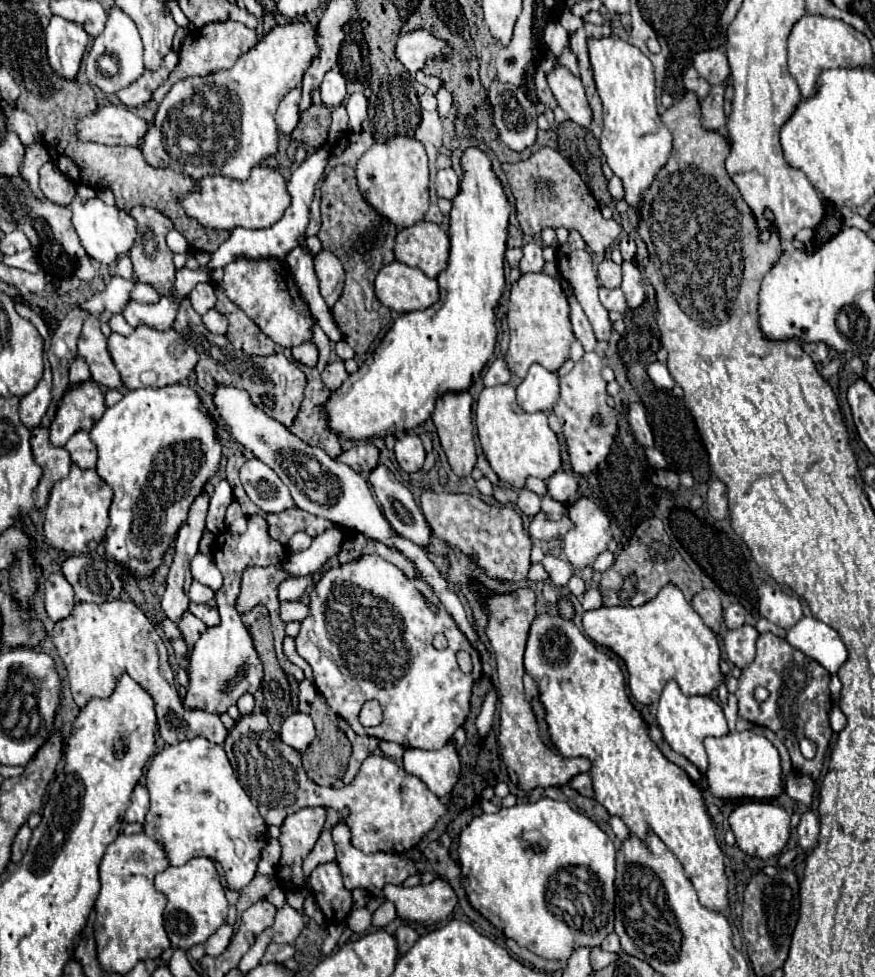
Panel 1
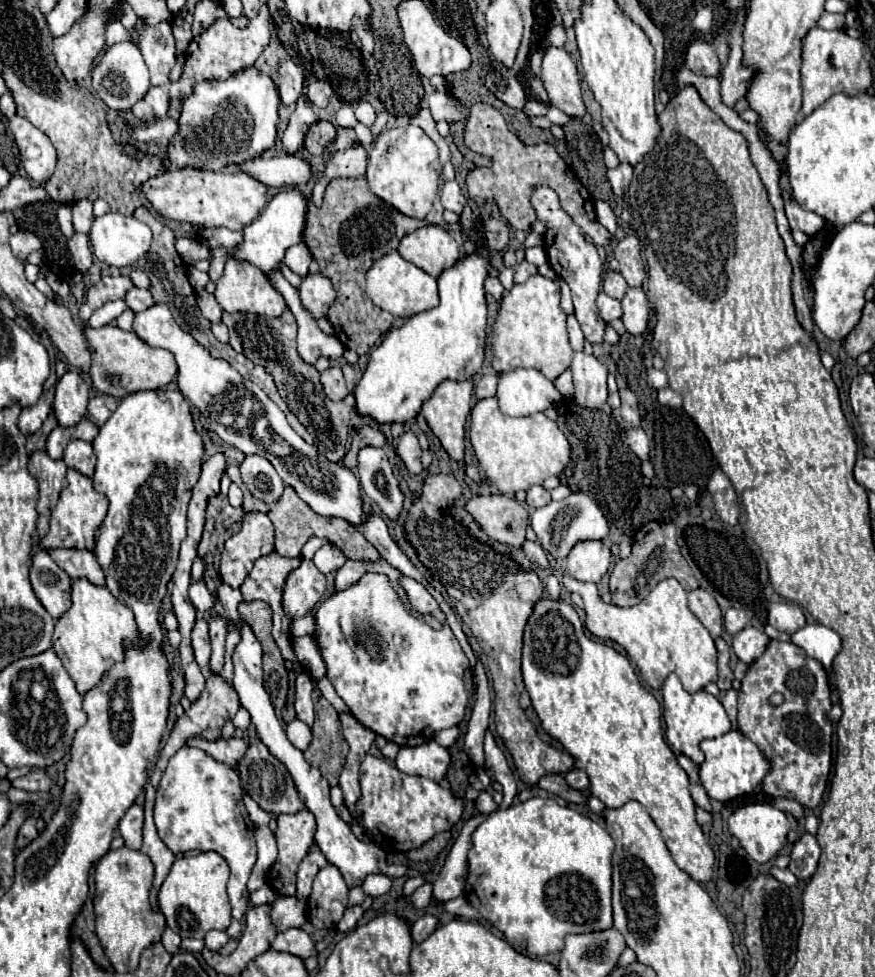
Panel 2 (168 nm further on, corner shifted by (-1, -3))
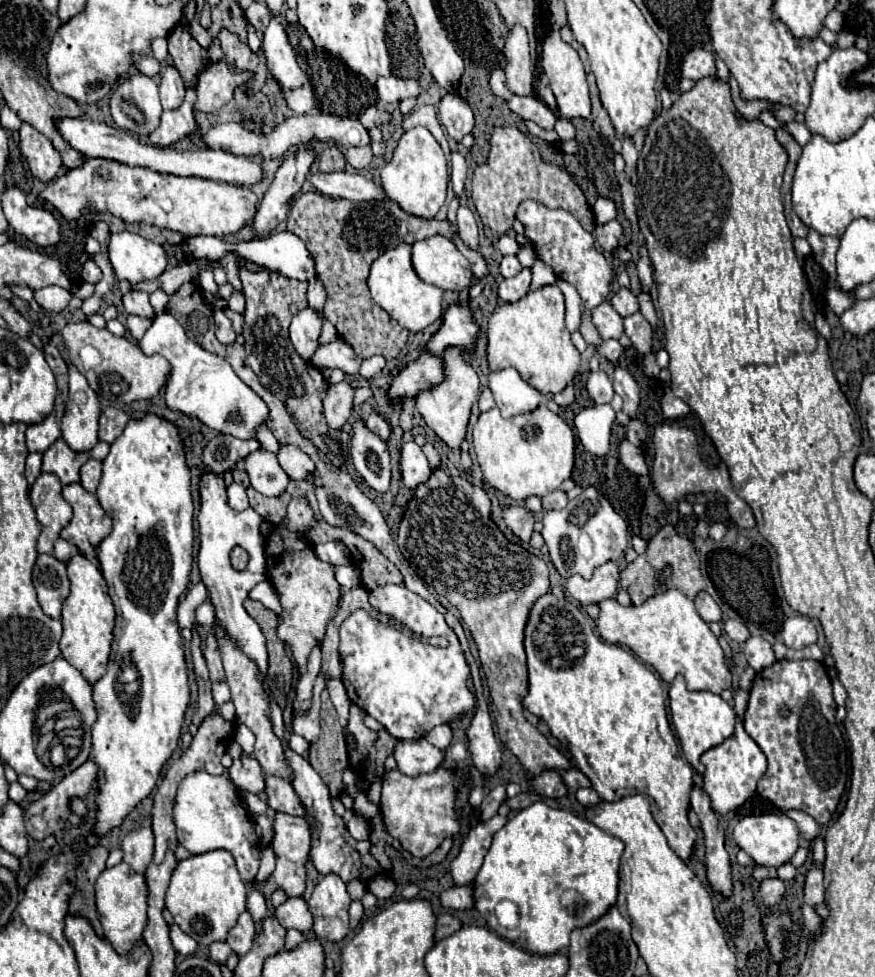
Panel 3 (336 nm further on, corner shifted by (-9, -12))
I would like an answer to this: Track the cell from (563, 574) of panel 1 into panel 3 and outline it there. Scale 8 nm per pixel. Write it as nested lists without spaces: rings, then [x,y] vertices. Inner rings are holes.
[[[681,590],[655,594],[641,606],[621,606],[615,598],[611,598],[603,600],[599,608],[597,630],[601,638],[611,644],[629,646],[645,664],[651,664],[665,682],[683,674],[689,690],[721,694],[725,688],[731,688],[731,672],[715,634],[697,614],[693,600],[689,600]]]

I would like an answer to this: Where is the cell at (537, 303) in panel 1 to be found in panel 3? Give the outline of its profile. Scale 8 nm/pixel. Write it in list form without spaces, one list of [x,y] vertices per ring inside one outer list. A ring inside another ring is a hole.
[[[555,284],[529,292],[513,304],[495,308],[487,322],[487,362],[493,372],[509,366],[515,368],[529,386],[545,396],[561,392],[575,378],[581,354],[565,328],[565,300]]]

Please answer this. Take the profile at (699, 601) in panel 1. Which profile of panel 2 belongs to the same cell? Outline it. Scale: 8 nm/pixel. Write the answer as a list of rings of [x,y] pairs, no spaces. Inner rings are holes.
[[[693,589],[693,591],[689,591],[689,609],[705,625],[705,629],[711,633],[713,639],[723,635],[723,615],[721,615],[721,609],[719,609],[715,597],[711,597],[703,589]]]

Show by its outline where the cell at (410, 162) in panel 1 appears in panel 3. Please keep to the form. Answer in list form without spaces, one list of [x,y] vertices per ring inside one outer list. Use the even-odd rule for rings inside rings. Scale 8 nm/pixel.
[[[423,126],[405,132],[393,150],[391,162],[381,168],[381,186],[387,192],[389,200],[397,202],[405,212],[419,218],[433,218],[439,212],[445,202],[447,184],[449,168],[445,154],[433,134]]]

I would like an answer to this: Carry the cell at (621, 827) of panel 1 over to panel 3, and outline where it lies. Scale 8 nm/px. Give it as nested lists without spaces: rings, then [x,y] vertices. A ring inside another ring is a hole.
[[[593,788],[577,790],[577,792],[575,792],[575,798],[577,798],[577,802],[583,804],[583,806],[595,806],[595,804],[599,802],[599,796],[597,796],[597,792],[595,792]]]

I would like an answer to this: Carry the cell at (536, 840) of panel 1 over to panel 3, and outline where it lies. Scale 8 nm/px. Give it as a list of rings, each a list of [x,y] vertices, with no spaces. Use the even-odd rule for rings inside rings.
[[[535,802],[511,816],[507,824],[493,836],[493,844],[485,854],[483,866],[475,876],[475,908],[487,920],[493,932],[509,938],[521,950],[531,954],[555,954],[569,946],[569,934],[573,928],[583,928],[601,918],[617,900],[619,860],[625,844],[599,830],[589,820],[583,820],[571,812],[549,808],[545,802]],[[501,900],[511,900],[519,906],[519,924],[513,930],[501,926],[495,918],[495,906]]]

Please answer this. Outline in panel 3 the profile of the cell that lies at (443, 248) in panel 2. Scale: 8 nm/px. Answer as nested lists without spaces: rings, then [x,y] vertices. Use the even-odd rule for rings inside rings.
[[[445,236],[413,244],[413,268],[419,278],[441,290],[461,292],[471,284],[471,264]]]

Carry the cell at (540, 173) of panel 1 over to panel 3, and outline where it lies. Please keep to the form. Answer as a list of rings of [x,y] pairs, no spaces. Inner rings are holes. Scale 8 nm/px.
[[[497,126],[491,136],[491,152],[485,164],[477,166],[473,172],[473,184],[471,184],[471,196],[477,204],[477,212],[481,216],[481,222],[489,226],[497,234],[505,234],[511,230],[517,206],[533,196],[543,196],[543,204],[547,208],[563,208],[571,212],[579,224],[591,232],[603,250],[613,252],[617,248],[617,240],[621,236],[621,224],[617,220],[611,220],[603,226],[597,226],[593,222],[593,212],[579,190],[579,186],[571,180],[565,168],[557,164],[547,164],[541,160],[537,146],[517,128],[513,126]]]

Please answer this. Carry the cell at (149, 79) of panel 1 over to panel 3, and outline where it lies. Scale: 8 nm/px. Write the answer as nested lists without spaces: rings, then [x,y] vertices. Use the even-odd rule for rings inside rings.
[[[187,88],[183,104],[177,110],[167,110],[161,116],[159,128],[149,136],[149,142],[153,146],[173,146],[195,132],[197,122],[193,116],[193,104],[195,104],[195,90]]]

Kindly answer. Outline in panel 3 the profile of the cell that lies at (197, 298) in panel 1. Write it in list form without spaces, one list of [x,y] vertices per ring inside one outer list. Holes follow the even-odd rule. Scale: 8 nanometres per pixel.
[[[215,310],[215,336],[223,346],[229,346],[235,342],[237,334],[231,328],[231,320],[225,316],[223,310]]]

